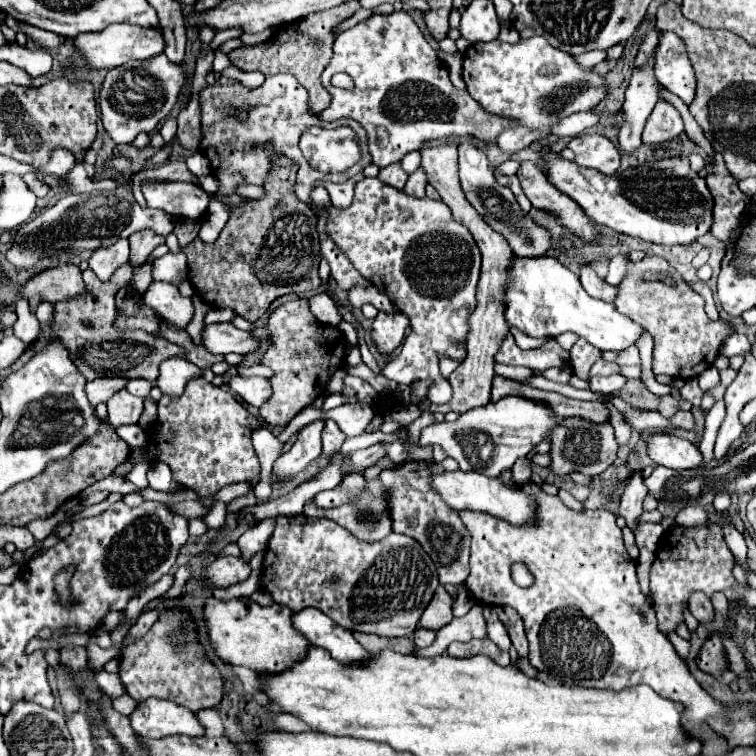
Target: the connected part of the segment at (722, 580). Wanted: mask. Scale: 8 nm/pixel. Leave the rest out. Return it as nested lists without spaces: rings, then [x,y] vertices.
[[[708,522],[708,528],[674,526],[672,530],[668,530],[660,540],[658,556],[650,570],[650,596],[654,600],[658,628],[664,634],[676,630],[678,622],[684,620],[682,612],[692,592],[700,590],[706,596],[712,596],[716,592],[724,592],[732,588],[734,586],[734,576],[730,572],[732,566],[734,566],[734,556],[728,550],[722,536],[722,528],[718,524]]]

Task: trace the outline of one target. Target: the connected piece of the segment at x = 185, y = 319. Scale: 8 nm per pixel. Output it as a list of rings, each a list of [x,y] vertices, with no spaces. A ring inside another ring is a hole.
[[[152,282],[148,290],[142,294],[142,300],[160,314],[168,324],[178,330],[186,330],[186,326],[194,318],[194,304],[190,298],[184,298],[174,284],[168,282]]]

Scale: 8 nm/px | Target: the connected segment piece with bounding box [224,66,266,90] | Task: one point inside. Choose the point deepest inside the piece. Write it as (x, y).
(251, 80)

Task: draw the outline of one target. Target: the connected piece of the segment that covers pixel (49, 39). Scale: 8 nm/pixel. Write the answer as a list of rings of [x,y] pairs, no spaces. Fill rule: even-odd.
[[[28,24],[20,26],[20,32],[24,32],[28,38],[32,38],[36,44],[40,44],[42,48],[48,48],[48,50],[54,48],[54,46],[60,46],[60,42],[64,42],[64,38],[60,38],[60,36],[56,36],[52,32],[44,32],[40,28],[28,26]]]

